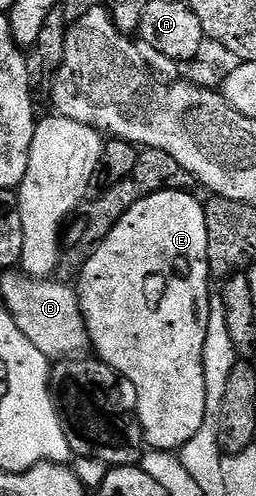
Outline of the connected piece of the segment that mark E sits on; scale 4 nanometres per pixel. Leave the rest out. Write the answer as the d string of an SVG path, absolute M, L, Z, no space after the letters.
M169 190L148 196L140 200L127 212L124 217L108 232L108 236L95 248L92 257L83 264L76 278L78 299L82 305L82 315L90 333L91 347L96 351L97 357L112 367L119 379L130 381L134 389L134 398L138 401L136 417L142 425L142 436L145 445L154 452L178 452L196 432L202 430L204 416L206 415L206 389L204 388L204 340L208 328L208 300L212 293L211 272L208 264L208 224L206 223L206 208L201 201L194 199L193 193L184 190Z

